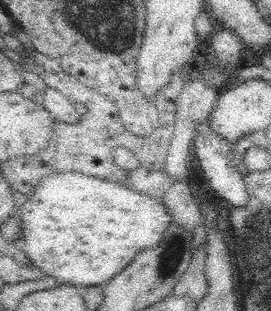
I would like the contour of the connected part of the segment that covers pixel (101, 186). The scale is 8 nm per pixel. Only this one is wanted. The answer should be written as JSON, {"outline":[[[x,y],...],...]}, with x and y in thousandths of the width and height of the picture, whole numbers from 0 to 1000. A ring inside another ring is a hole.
{"outline":[[[284,556],[173,566],[122,630],[66,659],[59,685],[66,707],[85,707],[74,759],[103,846],[277,920],[376,923],[469,862],[520,804],[572,797],[624,720],[646,720],[587,643]]]}

